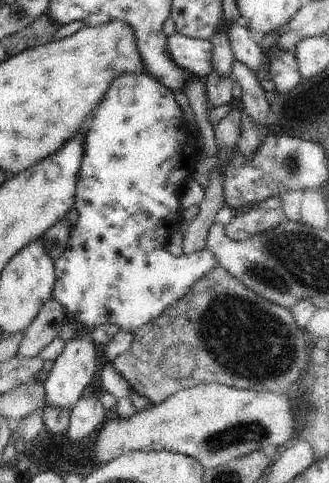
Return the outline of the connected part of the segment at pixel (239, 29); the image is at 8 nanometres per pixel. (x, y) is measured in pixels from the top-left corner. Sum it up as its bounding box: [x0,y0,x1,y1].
[229,21,265,73]

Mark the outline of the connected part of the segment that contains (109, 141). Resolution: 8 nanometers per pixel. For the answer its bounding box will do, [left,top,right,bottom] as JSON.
[52,72,218,331]

